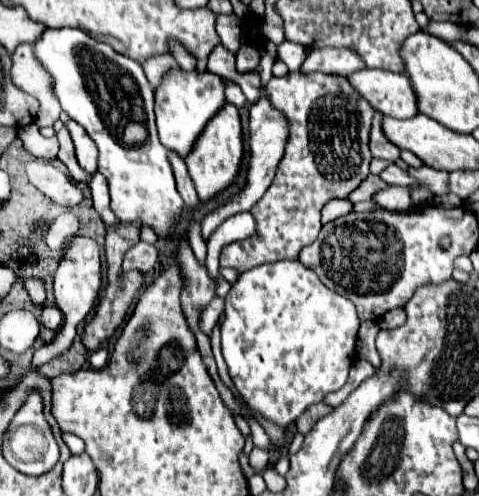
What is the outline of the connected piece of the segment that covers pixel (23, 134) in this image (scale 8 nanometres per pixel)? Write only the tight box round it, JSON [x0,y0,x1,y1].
[17,125,59,159]

